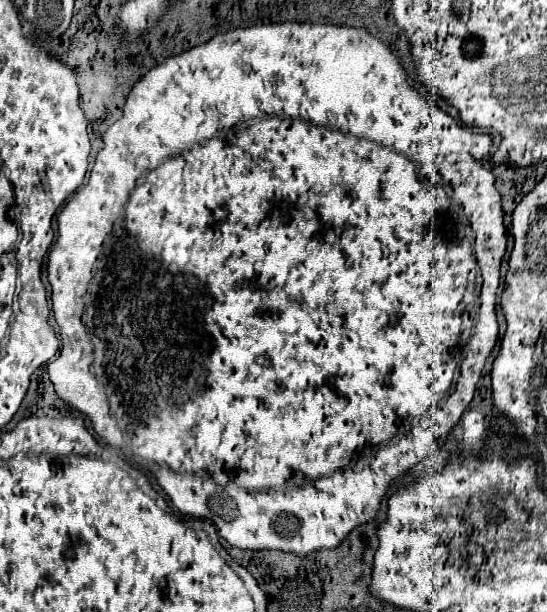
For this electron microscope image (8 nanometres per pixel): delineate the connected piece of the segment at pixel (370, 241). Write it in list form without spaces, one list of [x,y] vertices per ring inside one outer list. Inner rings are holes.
[[[284,22],[284,24],[262,24],[262,26],[250,26],[250,28],[236,28],[236,30],[234,30],[234,32],[228,32],[228,34],[216,34],[216,36],[214,36],[214,38],[210,38],[210,40],[208,40],[208,42],[204,42],[204,44],[198,44],[198,46],[194,46],[194,48],[190,48],[190,50],[186,50],[186,52],[182,52],[182,54],[176,54],[176,56],[172,56],[172,58],[168,58],[168,60],[166,60],[166,62],[164,62],[164,64],[158,64],[158,66],[156,66],[156,68],[152,68],[152,70],[150,70],[150,72],[146,72],[146,74],[144,74],[144,76],[142,76],[142,78],[140,78],[140,80],[138,80],[138,82],[136,82],[136,84],[134,84],[134,88],[132,88],[132,90],[130,90],[130,94],[128,94],[128,98],[126,98],[126,102],[124,102],[124,108],[122,108],[122,118],[120,118],[120,120],[116,120],[116,122],[114,122],[114,124],[112,124],[112,126],[110,126],[110,128],[108,128],[108,130],[106,130],[106,132],[104,132],[104,136],[102,136],[102,142],[104,142],[104,148],[102,148],[102,150],[100,150],[100,152],[98,152],[98,156],[96,156],[96,164],[94,164],[94,168],[92,168],[92,174],[90,174],[90,182],[88,182],[88,186],[84,186],[84,188],[80,188],[80,190],[78,190],[78,192],[76,192],[76,194],[74,194],[74,196],[72,196],[72,200],[70,200],[70,202],[68,202],[68,204],[66,204],[66,206],[64,206],[64,210],[62,210],[62,212],[60,212],[60,214],[58,214],[58,238],[56,238],[56,244],[54,244],[54,246],[52,246],[52,252],[50,252],[50,260],[48,260],[48,282],[50,282],[50,286],[52,286],[52,304],[54,304],[54,320],[56,320],[56,324],[58,324],[58,330],[60,330],[60,338],[62,338],[62,340],[60,340],[60,342],[62,342],[62,344],[60,344],[60,354],[58,354],[58,358],[56,358],[56,360],[54,360],[54,362],[50,362],[50,364],[48,364],[48,372],[50,372],[50,380],[52,380],[52,384],[54,384],[54,388],[56,388],[56,394],[58,394],[58,396],[60,396],[60,398],[62,398],[62,400],[64,400],[64,402],[66,402],[66,404],[70,404],[70,406],[72,406],[72,408],[76,408],[76,410],[80,410],[80,412],[82,412],[82,414],[86,414],[86,416],[88,416],[88,418],[90,418],[90,420],[92,420],[92,424],[94,424],[94,430],[96,430],[96,434],[98,434],[98,436],[100,436],[100,438],[102,438],[102,440],[104,440],[104,442],[105,442],[105,443],[106,443],[106,444],[108,444],[108,445],[110,445],[110,446],[115,446],[115,447],[116,447],[116,446],[118,446],[118,448],[120,448],[120,449],[121,449],[121,450],[122,450],[122,452],[123,452],[123,454],[124,454],[124,456],[125,456],[125,458],[126,458],[126,459],[127,459],[127,460],[128,460],[128,461],[129,461],[129,462],[131,462],[131,463],[132,463],[132,464],[133,464],[133,465],[134,465],[134,464],[137,464],[137,462],[135,462],[135,461],[137,461],[137,460],[135,460],[135,458],[134,458],[134,456],[140,456],[140,458],[144,458],[144,460],[152,460],[152,462],[154,462],[154,464],[156,464],[156,466],[157,466],[157,471],[155,471],[155,472],[153,472],[153,471],[152,471],[152,473],[153,473],[153,474],[154,474],[154,476],[155,476],[155,478],[156,478],[156,481],[157,481],[157,483],[158,483],[158,485],[159,485],[159,486],[160,486],[160,488],[162,488],[162,490],[164,490],[164,492],[166,492],[166,494],[168,494],[168,496],[170,496],[170,500],[172,500],[172,504],[174,504],[174,506],[176,506],[176,508],[178,508],[178,510],[180,510],[180,512],[182,512],[182,514],[192,514],[192,516],[196,516],[196,518],[204,518],[204,516],[206,516],[206,518],[210,518],[210,520],[212,520],[212,524],[214,524],[214,526],[216,526],[216,528],[218,528],[218,530],[220,530],[220,532],[222,532],[222,538],[224,538],[224,540],[226,540],[226,542],[228,542],[228,544],[232,544],[232,546],[236,546],[236,548],[240,548],[240,550],[282,550],[282,552],[294,552],[294,554],[296,554],[296,556],[308,556],[308,554],[310,554],[310,552],[316,552],[316,550],[324,550],[324,548],[336,548],[336,546],[340,546],[340,544],[342,544],[342,540],[344,540],[344,538],[346,538],[346,536],[348,536],[348,534],[350,534],[350,532],[352,532],[352,530],[354,530],[354,528],[356,528],[356,526],[360,526],[360,524],[366,524],[366,522],[372,522],[372,520],[374,520],[374,518],[376,518],[376,514],[378,514],[378,510],[380,510],[380,502],[382,502],[382,500],[384,500],[384,496],[386,496],[386,492],[388,492],[388,488],[390,488],[390,484],[392,484],[392,480],[396,480],[396,478],[402,478],[402,476],[404,476],[404,474],[408,474],[408,472],[410,472],[410,470],[412,470],[412,468],[414,468],[414,466],[416,466],[416,464],[420,464],[420,462],[422,462],[422,460],[426,460],[426,458],[428,458],[428,454],[430,454],[430,452],[432,452],[432,450],[438,450],[438,448],[442,448],[442,446],[444,446],[444,442],[446,442],[446,438],[448,438],[448,434],[450,434],[450,430],[452,430],[452,428],[454,428],[454,426],[456,426],[456,424],[458,424],[458,422],[460,422],[460,416],[462,416],[462,412],[464,412],[464,410],[466,410],[466,408],[468,408],[468,404],[470,404],[470,402],[472,402],[472,398],[474,398],[474,392],[476,392],[476,384],[478,384],[478,380],[480,380],[480,376],[482,376],[482,368],[484,368],[484,364],[486,364],[486,358],[488,358],[488,356],[490,356],[490,352],[492,352],[492,348],[494,348],[494,344],[496,344],[496,340],[498,340],[498,322],[496,322],[496,294],[498,294],[498,286],[500,286],[500,264],[502,264],[502,258],[504,258],[504,254],[506,254],[506,228],[504,228],[504,212],[502,212],[502,204],[500,204],[500,192],[498,192],[498,190],[496,190],[496,186],[494,186],[494,182],[496,182],[496,178],[494,178],[494,174],[492,174],[492,170],[490,170],[490,168],[486,168],[486,166],[484,166],[484,158],[486,158],[486,156],[490,156],[490,148],[492,148],[492,136],[490,136],[490,134],[474,134],[474,132],[470,132],[470,130],[466,130],[466,128],[462,128],[462,126],[460,126],[460,124],[458,124],[458,122],[456,122],[456,120],[454,120],[454,118],[452,118],[452,116],[450,116],[450,114],[446,114],[446,112],[444,112],[444,110],[442,110],[442,108],[438,108],[438,106],[436,106],[436,104],[432,104],[432,108],[430,108],[430,104],[428,104],[428,100],[426,100],[426,98],[424,98],[424,96],[422,96],[422,94],[420,94],[420,92],[418,92],[418,90],[416,90],[416,88],[414,88],[414,82],[412,82],[412,80],[410,80],[410,78],[408,78],[408,74],[406,74],[406,70],[404,70],[404,68],[402,68],[402,64],[400,64],[400,60],[398,60],[398,58],[396,58],[396,56],[394,56],[394,52],[392,52],[392,50],[390,50],[390,48],[388,48],[388,46],[386,46],[386,44],[384,44],[384,42],[382,42],[382,40],[378,40],[378,38],[376,38],[376,36],[372,36],[372,34],[370,34],[370,32],[368,32],[368,30],[364,30],[364,28],[348,28],[348,26],[334,26],[334,24],[300,24],[300,22]],[[457,211],[462,211],[462,216],[461,216],[461,217],[458,217],[458,215],[457,215],[457,214],[458,214],[458,213],[457,213]],[[460,362],[462,362],[462,366],[460,366],[460,376],[458,376],[458,382],[456,382],[456,386],[454,386],[454,388],[452,388],[452,378],[454,378],[454,372],[456,372],[456,370],[458,370],[458,364],[460,364]],[[412,418],[418,418],[418,420],[414,420],[414,424],[412,424],[412,430],[410,430],[410,434],[408,434],[408,436],[406,436],[406,438],[402,438],[402,440],[400,440],[400,442],[398,442],[398,444],[392,444],[392,446],[384,446],[384,448],[380,448],[380,446],[382,446],[382,444],[386,444],[386,442],[390,442],[390,440],[392,440],[392,438],[396,438],[396,436],[400,436],[400,434],[402,434],[402,432],[406,432],[406,430],[408,430],[408,428],[410,428],[410,420],[412,420]],[[126,440],[130,440],[130,444],[132,444],[132,446],[124,446],[124,443],[126,443]]]

